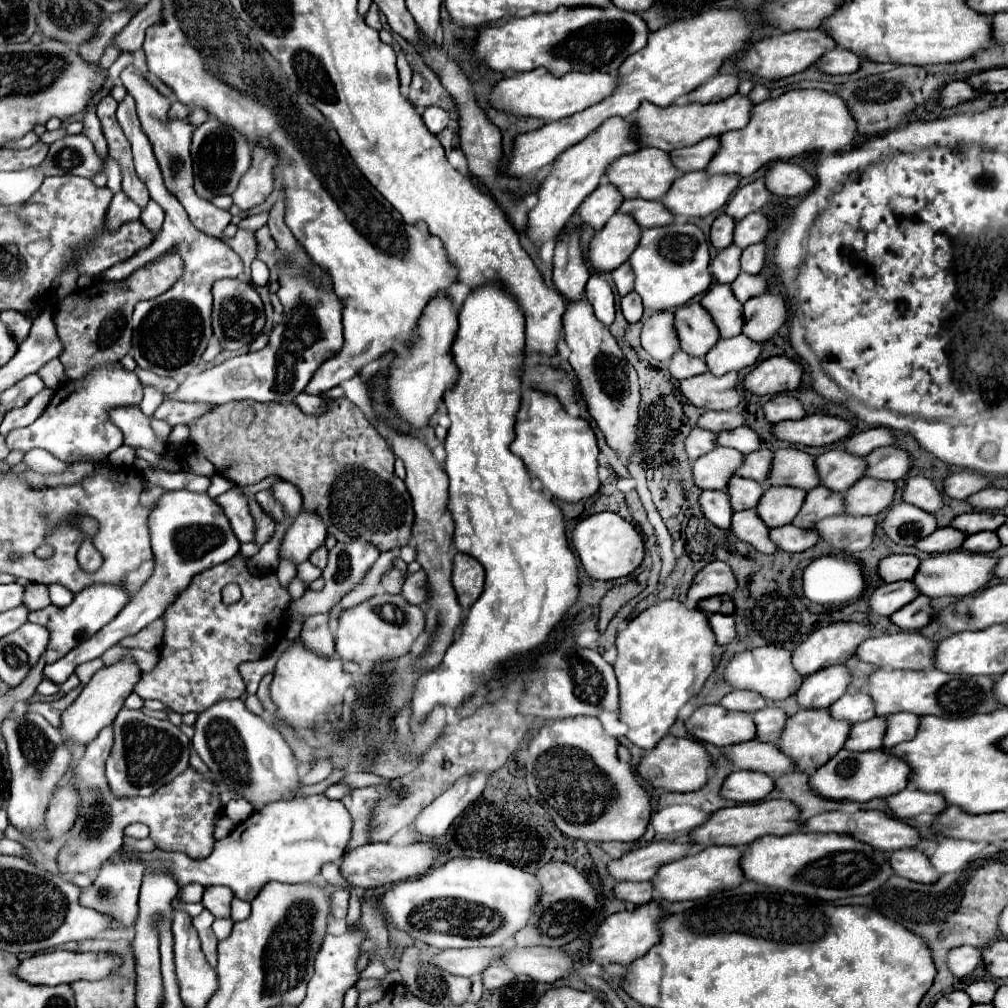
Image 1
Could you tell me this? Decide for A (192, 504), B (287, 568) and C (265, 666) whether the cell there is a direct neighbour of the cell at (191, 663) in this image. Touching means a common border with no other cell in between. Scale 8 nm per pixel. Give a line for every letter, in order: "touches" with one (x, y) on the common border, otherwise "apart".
A: touches (192, 579)
B: touches (279, 581)
C: touches (239, 670)

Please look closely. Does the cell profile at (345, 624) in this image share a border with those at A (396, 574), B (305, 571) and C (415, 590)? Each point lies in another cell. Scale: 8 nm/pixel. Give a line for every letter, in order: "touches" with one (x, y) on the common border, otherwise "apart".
A: touches (390, 593)
B: apart
C: touches (407, 600)

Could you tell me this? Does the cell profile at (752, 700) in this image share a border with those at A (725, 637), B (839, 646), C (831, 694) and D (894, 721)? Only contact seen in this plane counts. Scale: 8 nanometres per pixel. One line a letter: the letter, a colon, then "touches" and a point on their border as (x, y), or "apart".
A: apart
B: apart
C: apart
D: apart

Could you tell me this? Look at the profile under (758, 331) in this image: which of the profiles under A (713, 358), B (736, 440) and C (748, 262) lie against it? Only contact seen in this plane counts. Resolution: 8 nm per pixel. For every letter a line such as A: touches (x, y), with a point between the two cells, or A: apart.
A: touches (751, 338)
B: apart
C: apart

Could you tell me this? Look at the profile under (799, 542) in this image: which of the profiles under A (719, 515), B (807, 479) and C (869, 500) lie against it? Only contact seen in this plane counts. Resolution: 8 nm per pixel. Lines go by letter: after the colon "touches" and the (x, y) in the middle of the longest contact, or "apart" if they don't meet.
A: apart
B: apart
C: apart

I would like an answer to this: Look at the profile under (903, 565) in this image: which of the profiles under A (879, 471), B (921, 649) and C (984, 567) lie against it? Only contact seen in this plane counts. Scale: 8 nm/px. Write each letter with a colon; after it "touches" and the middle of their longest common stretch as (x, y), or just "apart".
A: apart
B: apart
C: touches (916, 571)

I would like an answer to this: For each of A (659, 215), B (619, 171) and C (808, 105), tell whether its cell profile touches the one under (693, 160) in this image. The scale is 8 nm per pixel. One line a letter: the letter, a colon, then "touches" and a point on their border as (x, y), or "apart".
A: apart
B: touches (673, 164)
C: touches (714, 153)

